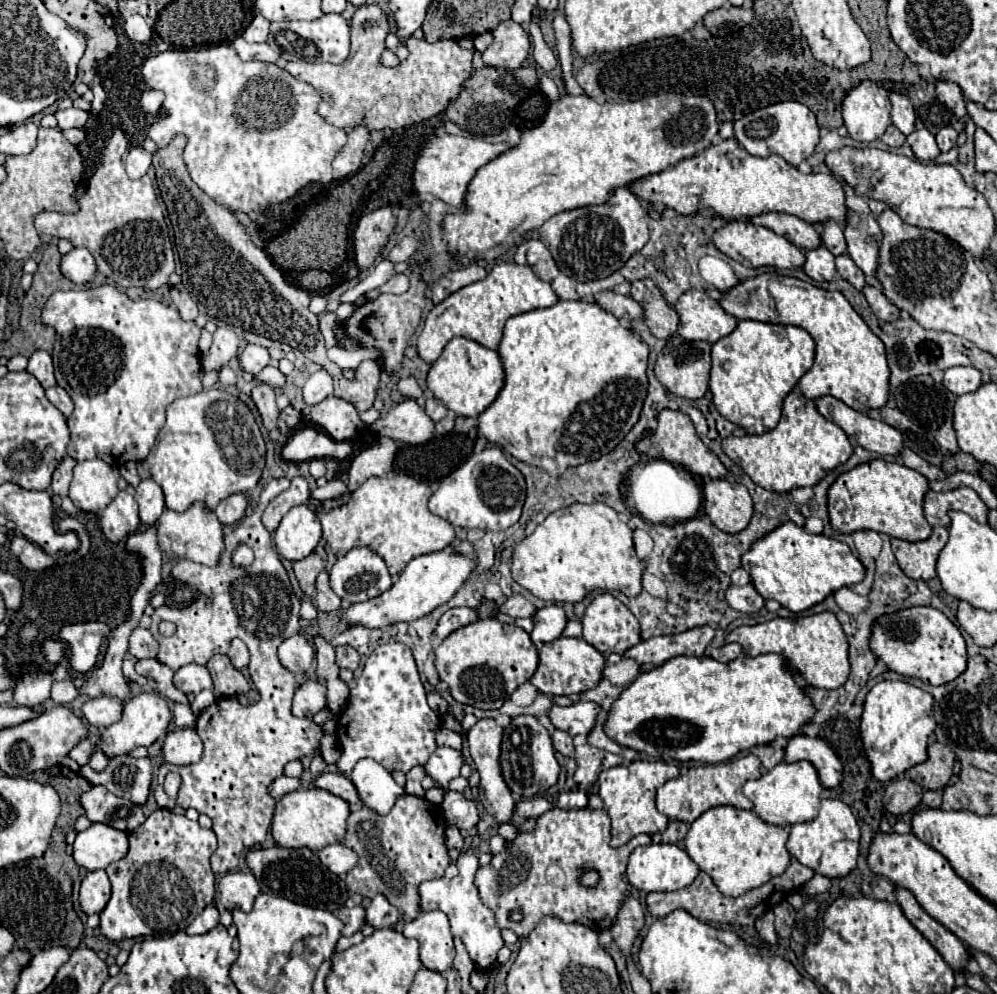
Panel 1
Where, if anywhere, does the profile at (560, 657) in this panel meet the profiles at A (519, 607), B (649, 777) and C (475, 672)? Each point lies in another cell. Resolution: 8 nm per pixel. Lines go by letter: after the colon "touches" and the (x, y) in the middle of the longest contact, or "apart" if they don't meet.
A: apart
B: apart
C: touches (536, 665)

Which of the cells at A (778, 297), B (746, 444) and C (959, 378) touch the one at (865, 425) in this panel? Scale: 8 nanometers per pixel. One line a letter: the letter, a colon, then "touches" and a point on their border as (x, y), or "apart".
A: touches (840, 401)
B: touches (834, 423)
C: apart

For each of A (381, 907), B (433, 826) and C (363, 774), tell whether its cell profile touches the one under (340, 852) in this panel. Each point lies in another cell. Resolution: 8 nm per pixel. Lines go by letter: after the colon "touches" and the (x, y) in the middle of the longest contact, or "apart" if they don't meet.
A: apart
B: touches (356, 855)
C: apart

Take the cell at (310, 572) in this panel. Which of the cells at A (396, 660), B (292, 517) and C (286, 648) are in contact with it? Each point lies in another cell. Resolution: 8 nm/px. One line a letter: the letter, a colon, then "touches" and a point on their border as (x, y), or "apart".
A: apart
B: touches (308, 554)
C: apart

